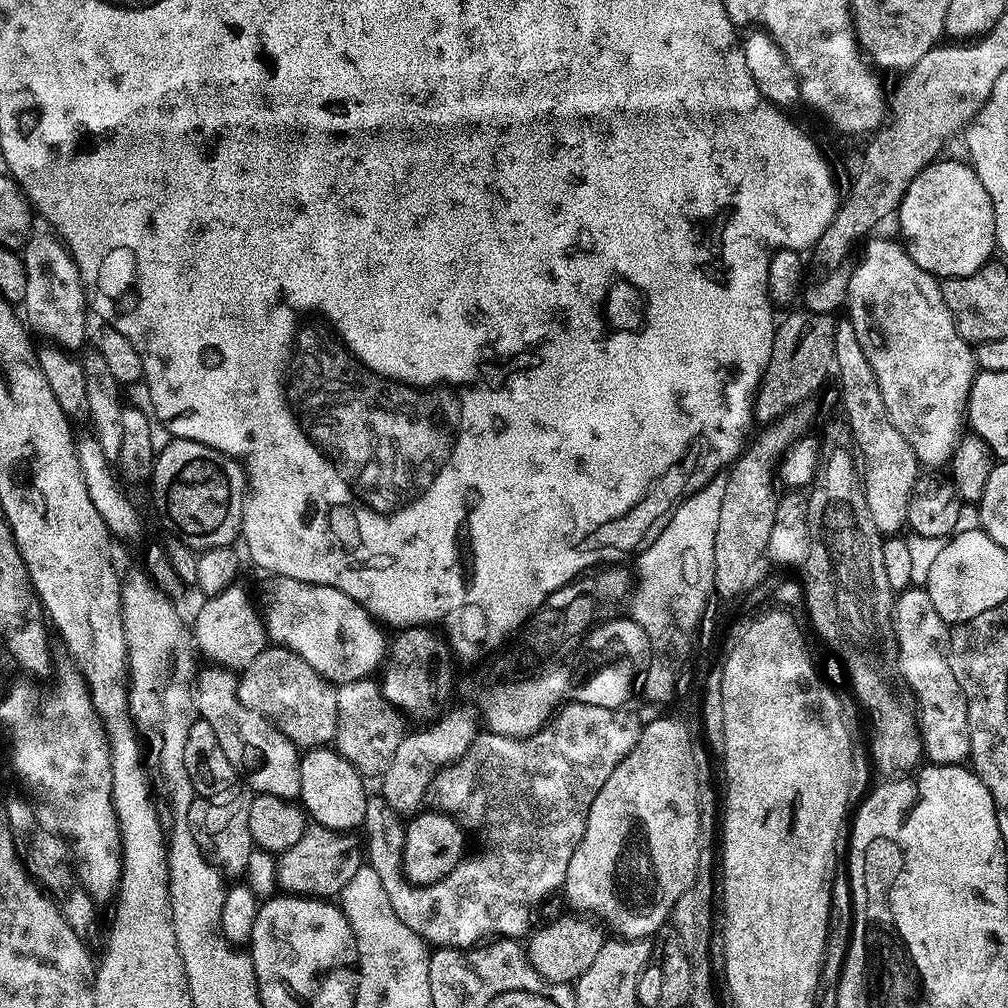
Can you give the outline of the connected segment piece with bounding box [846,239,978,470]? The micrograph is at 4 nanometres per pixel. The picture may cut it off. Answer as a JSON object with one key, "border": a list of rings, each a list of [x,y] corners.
{"border":[[[871,240],[863,245],[864,253],[861,254],[852,277],[847,277],[847,303],[864,312],[872,308],[872,320],[884,339],[884,344],[865,343],[864,353],[878,378],[878,390],[882,394],[882,402],[886,402],[886,414],[890,422],[894,422],[896,429],[910,442],[925,469],[940,470],[936,468],[943,464],[945,467],[951,461],[954,450],[962,439],[960,427],[965,427],[966,424],[968,395],[978,371],[976,358],[968,341],[958,334],[950,310],[946,310],[940,289],[941,281],[929,272],[924,272],[922,266],[918,266],[918,262],[908,256],[907,247],[903,243]]]}

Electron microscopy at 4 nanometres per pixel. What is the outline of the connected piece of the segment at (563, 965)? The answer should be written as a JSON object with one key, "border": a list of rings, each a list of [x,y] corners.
{"border":[[[584,914],[572,915],[576,916],[560,916],[553,924],[538,929],[536,933],[533,931],[527,937],[526,949],[529,960],[548,984],[571,985],[579,980],[582,974],[586,974],[586,970],[590,970],[594,958],[598,958],[598,950],[602,950],[604,945],[605,929],[595,919]]]}

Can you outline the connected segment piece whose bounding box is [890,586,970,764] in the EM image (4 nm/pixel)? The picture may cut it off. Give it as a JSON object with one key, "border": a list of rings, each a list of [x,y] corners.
{"border":[[[913,586],[904,589],[895,597],[892,605],[892,635],[901,642],[900,665],[904,674],[915,683],[924,713],[924,735],[928,751],[931,752],[929,761],[933,764],[958,764],[967,761],[970,756],[970,734],[968,733],[968,703],[960,689],[958,678],[954,678],[950,652],[950,628],[944,619],[934,610],[934,602],[930,602],[930,594],[923,587]]]}

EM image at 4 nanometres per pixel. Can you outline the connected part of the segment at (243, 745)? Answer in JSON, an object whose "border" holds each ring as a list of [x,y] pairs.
{"border":[[[208,667],[212,668],[204,668],[194,676],[194,708],[199,719],[210,722],[222,750],[242,773],[242,780],[253,788],[253,793],[296,800],[300,795],[301,749],[290,742],[290,738],[286,738],[267,716],[240,701],[240,682],[233,669]]]}

